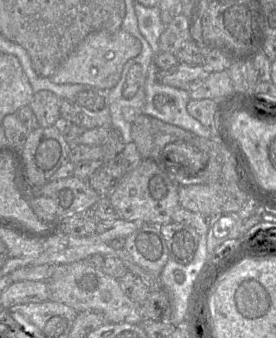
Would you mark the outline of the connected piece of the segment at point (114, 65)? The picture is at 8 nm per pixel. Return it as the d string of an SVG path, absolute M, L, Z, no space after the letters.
M97 31L87 35L72 53L57 67L49 79L55 84L81 84L110 90L120 80L125 63L141 51L140 42L128 32Z

